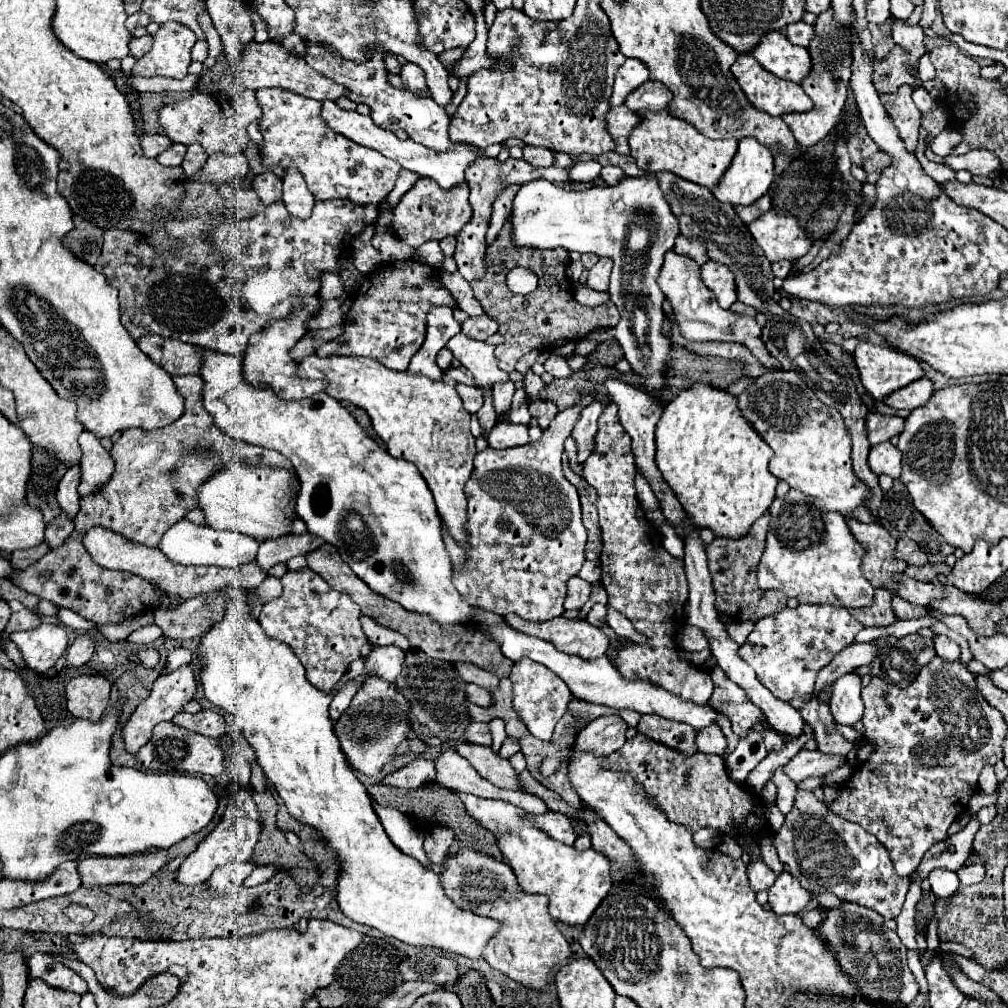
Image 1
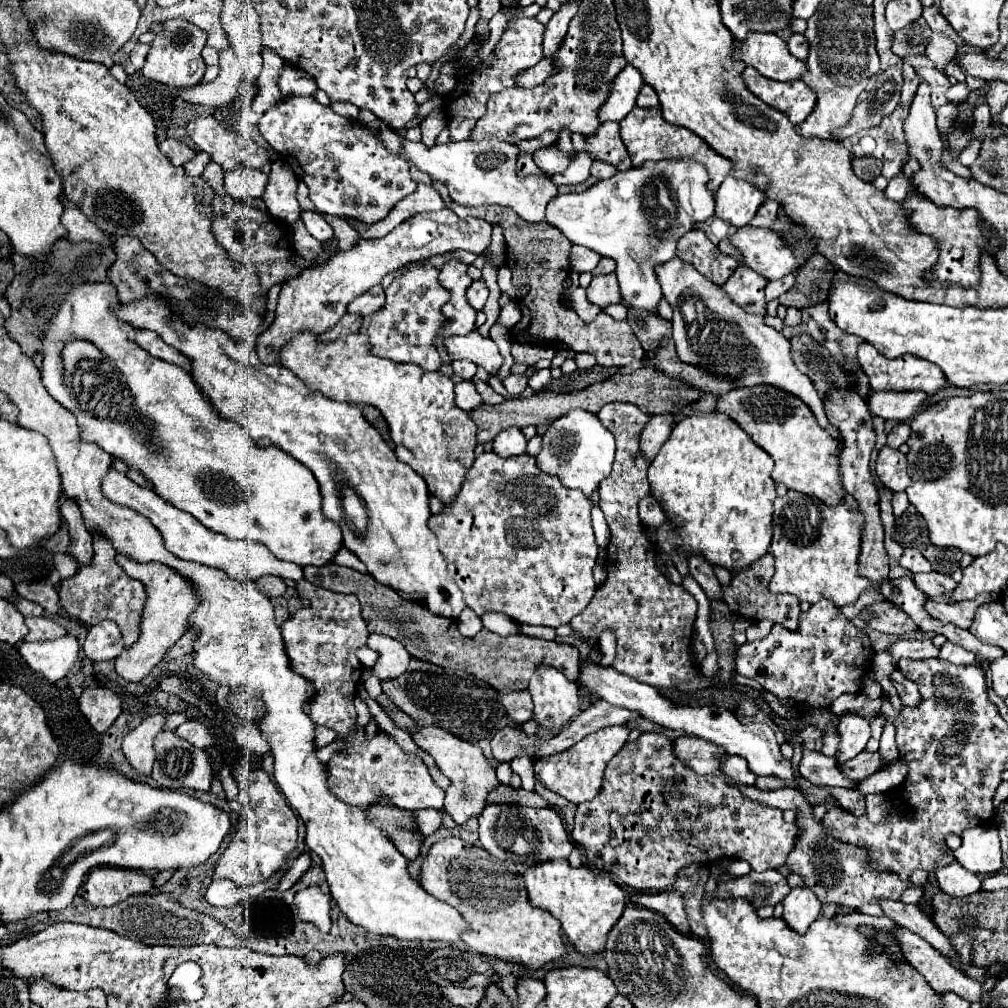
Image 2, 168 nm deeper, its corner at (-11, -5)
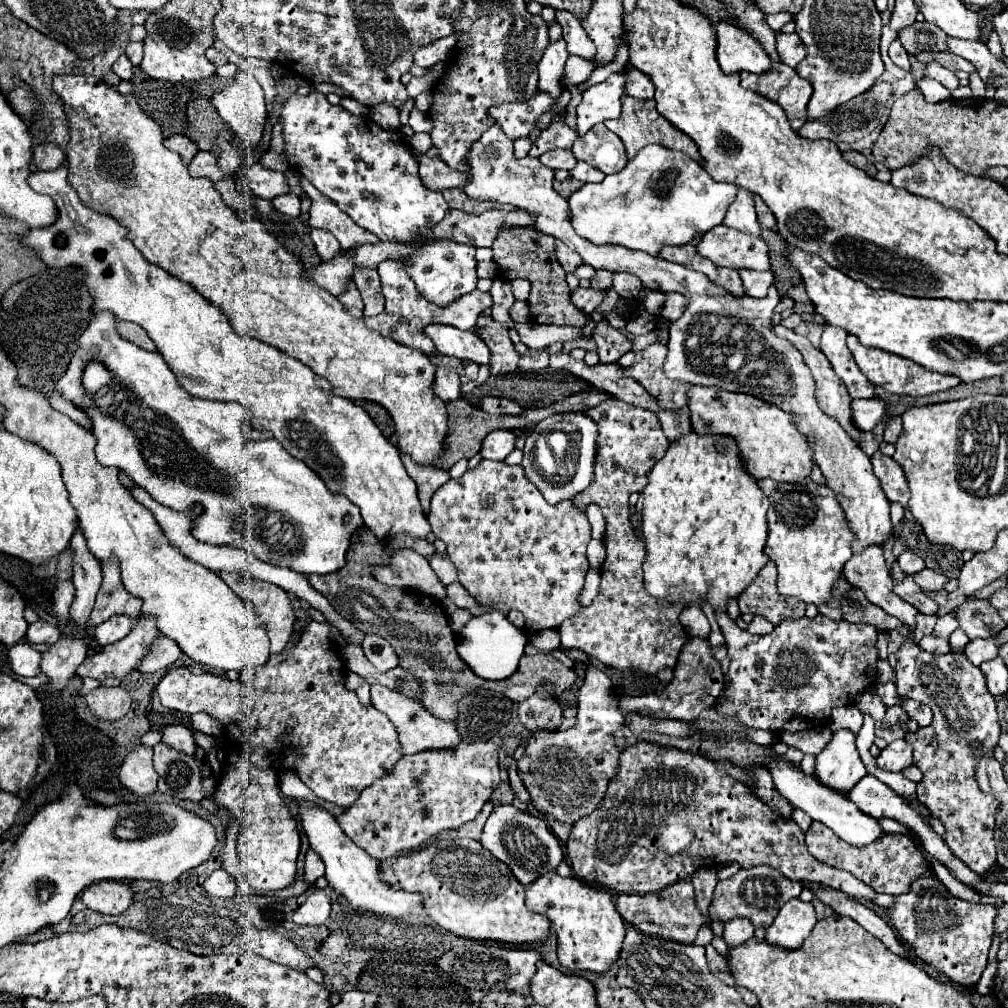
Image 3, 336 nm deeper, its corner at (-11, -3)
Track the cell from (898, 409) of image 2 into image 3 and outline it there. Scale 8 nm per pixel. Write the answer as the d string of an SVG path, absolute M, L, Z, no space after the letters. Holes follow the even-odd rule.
M879 396L867 398L867 400L853 400L853 424L859 430L873 430L881 420L887 418L887 402Z

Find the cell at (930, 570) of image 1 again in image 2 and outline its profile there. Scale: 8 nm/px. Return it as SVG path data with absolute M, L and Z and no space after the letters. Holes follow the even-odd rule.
M939 572L917 574L913 580L915 580L917 588L923 590L929 598L939 598L943 594L949 594L957 586L951 576L945 576L945 574L939 574Z

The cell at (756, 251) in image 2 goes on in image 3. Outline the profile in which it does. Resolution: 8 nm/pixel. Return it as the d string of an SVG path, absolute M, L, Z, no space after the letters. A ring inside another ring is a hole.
M725 224L713 228L713 232L705 232L697 250L719 266L735 270L771 270L767 242L761 236L749 236L747 232L737 232Z

